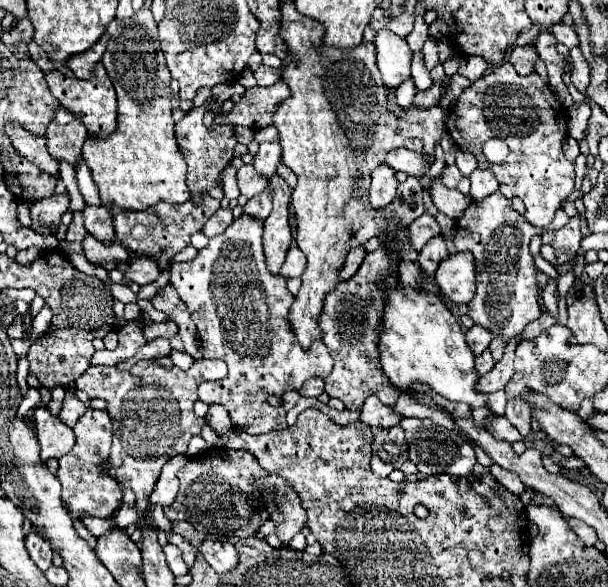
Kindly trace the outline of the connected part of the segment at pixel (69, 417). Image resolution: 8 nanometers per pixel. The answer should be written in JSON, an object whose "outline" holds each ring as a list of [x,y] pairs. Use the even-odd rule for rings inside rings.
{"outline":[[[66,392],[66,398],[64,398],[64,408],[60,412],[60,420],[66,422],[68,426],[74,426],[78,422],[78,418],[84,414],[86,406],[76,398],[74,392]]]}

